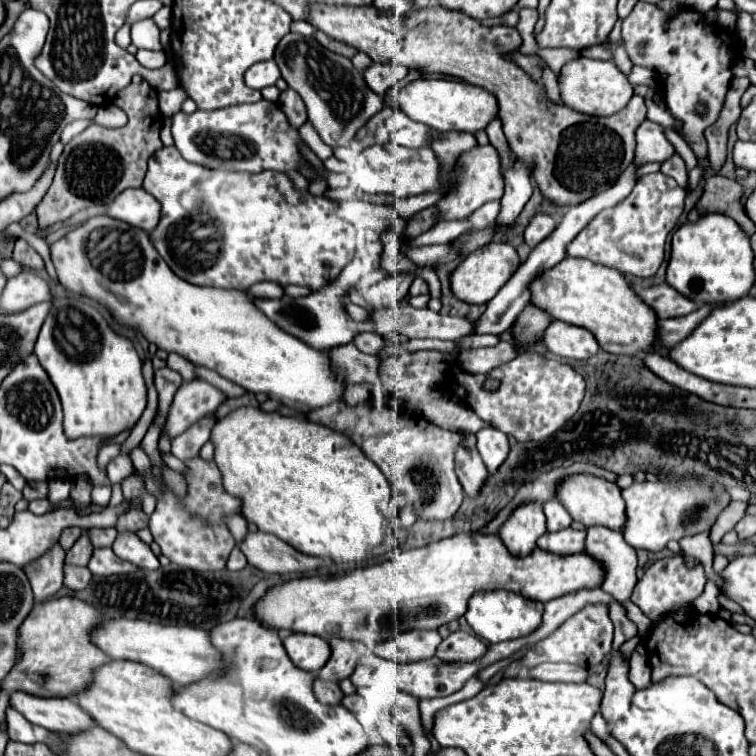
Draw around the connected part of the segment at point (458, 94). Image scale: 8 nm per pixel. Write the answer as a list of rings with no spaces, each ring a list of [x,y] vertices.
[[[416,80],[406,88],[392,88],[388,92],[388,102],[400,106],[408,118],[422,122],[440,132],[470,132],[476,134],[486,130],[486,126],[498,118],[498,100],[492,92],[476,88],[460,80]]]

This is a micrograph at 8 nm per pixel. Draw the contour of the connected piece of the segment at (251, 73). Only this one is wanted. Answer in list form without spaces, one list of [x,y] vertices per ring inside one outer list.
[[[274,60],[254,64],[244,74],[246,86],[254,88],[254,90],[262,90],[266,86],[272,86],[272,84],[276,84],[278,78],[280,78],[280,70],[278,70],[278,66],[276,66]]]

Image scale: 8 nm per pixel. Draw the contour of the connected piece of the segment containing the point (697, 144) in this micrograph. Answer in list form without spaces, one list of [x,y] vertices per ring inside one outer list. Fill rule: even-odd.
[[[638,2],[622,24],[622,38],[626,40],[632,62],[636,62],[638,66],[652,66],[654,72],[658,72],[662,80],[664,104],[670,110],[672,118],[676,122],[682,122],[680,134],[700,160],[708,156],[704,130],[718,120],[724,108],[724,98],[732,80],[730,64],[738,56],[734,52],[734,40],[730,50],[730,44],[726,44],[728,38],[722,36],[726,34],[720,34],[704,20],[702,14],[696,14],[694,10],[680,8],[680,12],[668,16],[654,4],[646,2]],[[670,50],[676,50],[676,54],[672,54]],[[700,100],[708,102],[708,114],[704,118],[694,112],[694,104]]]

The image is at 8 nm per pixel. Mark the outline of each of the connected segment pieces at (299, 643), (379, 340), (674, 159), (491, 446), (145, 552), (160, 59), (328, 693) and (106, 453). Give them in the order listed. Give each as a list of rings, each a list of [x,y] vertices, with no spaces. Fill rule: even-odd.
[[[292,632],[288,638],[284,638],[284,648],[290,660],[294,662],[294,666],[308,672],[320,670],[320,666],[324,666],[330,654],[328,642],[324,638],[312,634],[298,634],[298,632]]]
[[[360,334],[360,338],[356,338],[356,348],[362,350],[364,354],[382,354],[386,350],[386,340],[378,334]]]
[[[678,154],[670,156],[668,160],[664,160],[660,172],[666,174],[666,176],[670,176],[670,178],[674,178],[678,182],[678,186],[682,186],[682,188],[688,186],[688,170],[686,170],[684,160]]]
[[[486,426],[476,434],[476,438],[478,438],[478,452],[488,472],[494,474],[498,466],[504,462],[504,458],[508,456],[508,450],[510,450],[508,436],[494,426]]]
[[[120,534],[116,538],[116,542],[112,544],[112,550],[120,560],[132,562],[134,566],[138,566],[142,570],[158,570],[160,568],[160,562],[152,554],[150,546],[144,544],[136,534]]]
[[[138,50],[136,60],[144,68],[162,68],[166,64],[166,54],[164,52],[152,52],[152,50]]]
[[[314,678],[314,694],[316,694],[316,698],[320,700],[320,702],[324,702],[324,704],[340,704],[340,700],[342,700],[342,690],[340,690],[340,686],[336,684],[336,682],[330,682],[330,680],[322,680],[322,678]]]
[[[110,444],[103,446],[98,453],[98,465],[105,471],[106,466],[120,453],[121,445]]]

